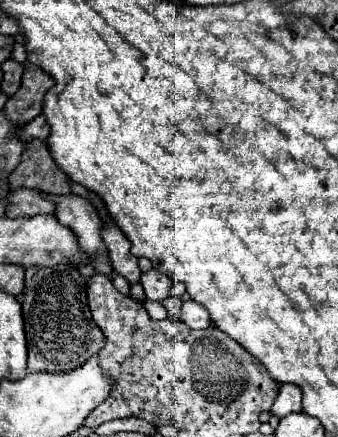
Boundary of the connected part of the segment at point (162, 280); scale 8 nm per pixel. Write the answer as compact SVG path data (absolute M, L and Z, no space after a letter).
M150 269L146 273L142 273L140 283L146 291L146 297L150 301L164 301L170 295L170 287L172 287L172 279L156 269Z

